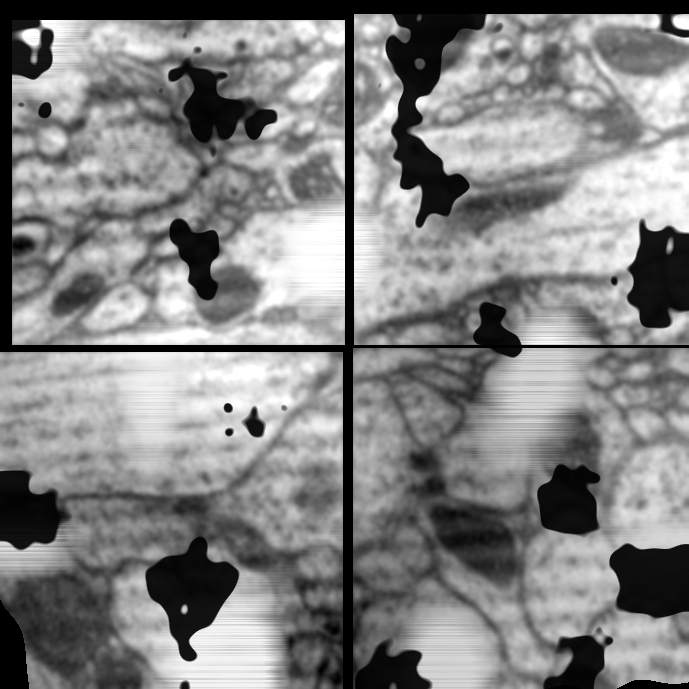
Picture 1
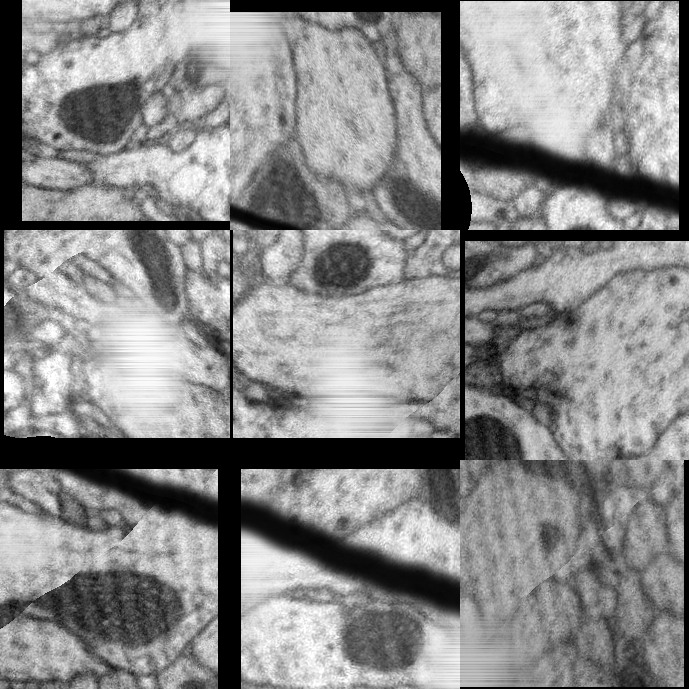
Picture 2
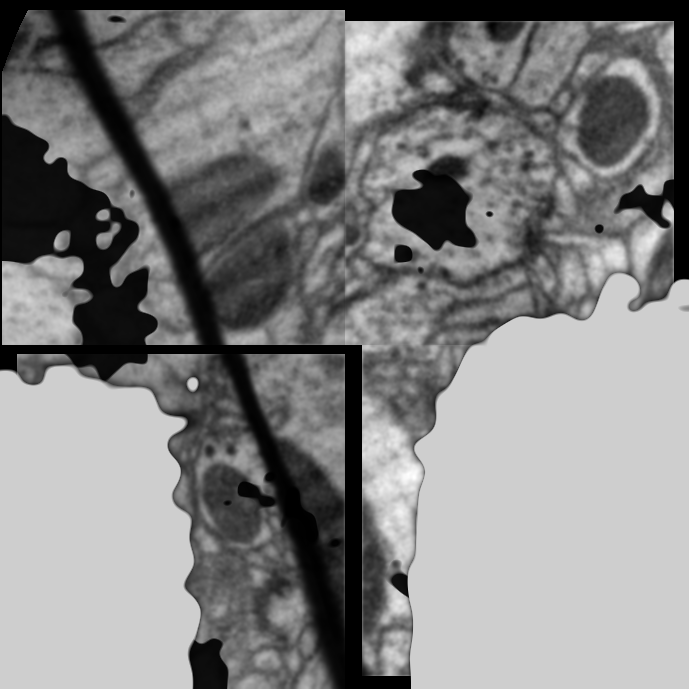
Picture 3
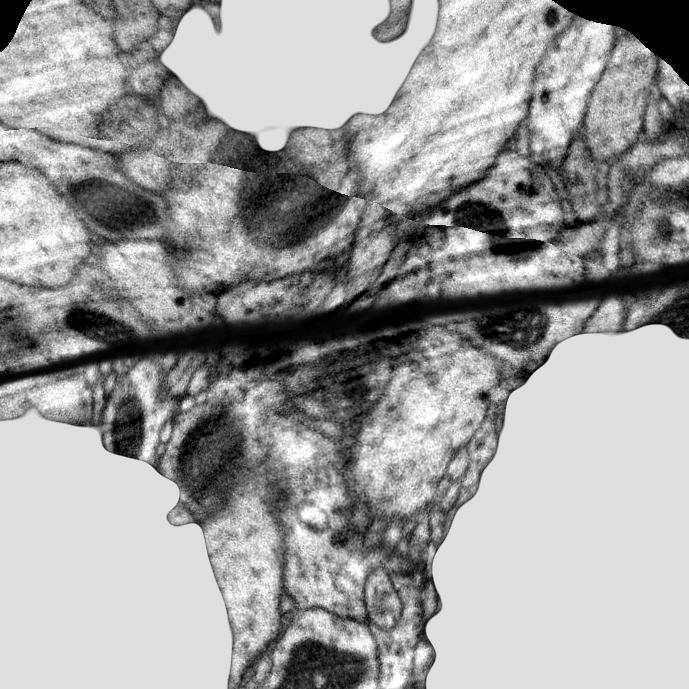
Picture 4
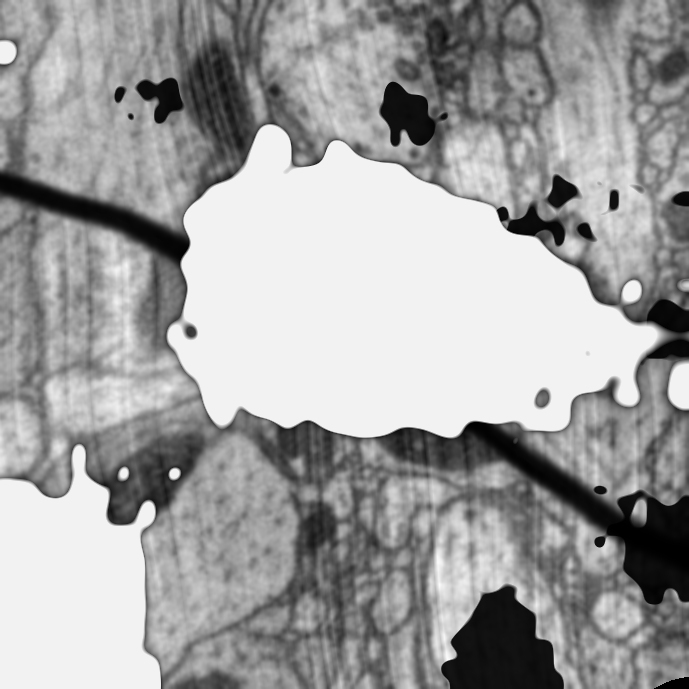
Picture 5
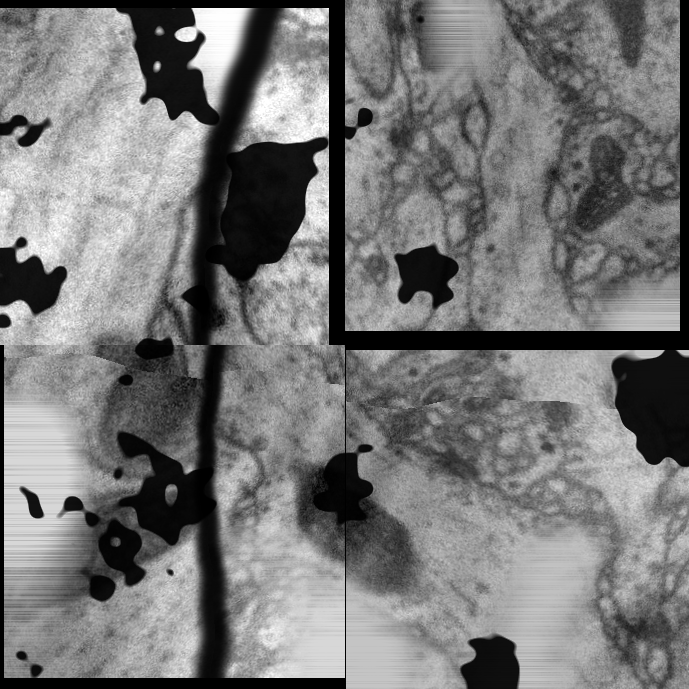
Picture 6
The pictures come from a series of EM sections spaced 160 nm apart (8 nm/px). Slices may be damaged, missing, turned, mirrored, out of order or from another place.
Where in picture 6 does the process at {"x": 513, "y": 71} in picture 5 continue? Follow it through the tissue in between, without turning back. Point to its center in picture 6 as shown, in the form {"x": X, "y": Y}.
{"x": 464, "y": 160}

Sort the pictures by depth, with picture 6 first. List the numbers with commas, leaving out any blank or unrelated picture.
6, 5, 3, 4, 1, 2

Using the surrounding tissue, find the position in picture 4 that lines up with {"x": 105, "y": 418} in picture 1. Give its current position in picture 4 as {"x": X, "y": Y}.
{"x": 473, "y": 58}

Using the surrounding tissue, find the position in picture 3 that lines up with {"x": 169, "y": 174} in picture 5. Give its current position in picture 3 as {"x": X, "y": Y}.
{"x": 249, "y": 167}

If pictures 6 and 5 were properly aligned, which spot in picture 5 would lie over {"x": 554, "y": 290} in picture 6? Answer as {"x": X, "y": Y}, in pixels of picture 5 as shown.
{"x": 630, "y": 158}

